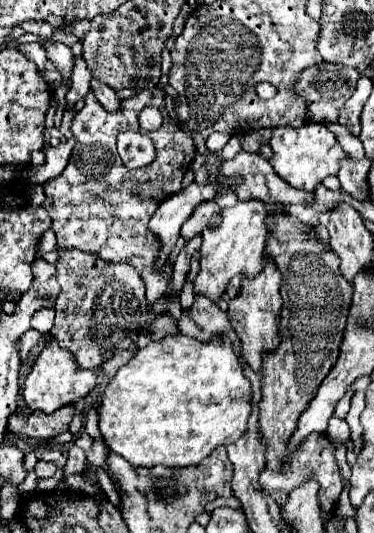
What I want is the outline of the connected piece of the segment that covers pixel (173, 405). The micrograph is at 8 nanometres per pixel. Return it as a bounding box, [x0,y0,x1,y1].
[99,334,253,466]

